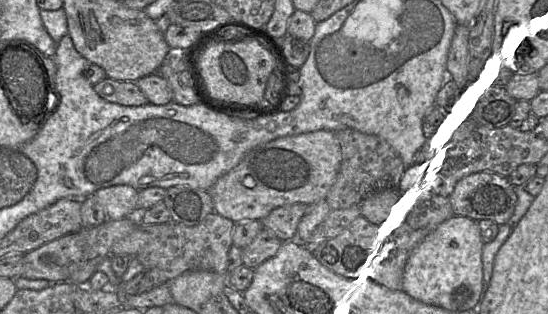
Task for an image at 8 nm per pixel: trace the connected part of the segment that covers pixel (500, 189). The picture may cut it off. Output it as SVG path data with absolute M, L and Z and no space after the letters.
M476 172L462 178L449 198L454 216L465 216L474 221L489 219L498 225L510 222L517 203L515 186L510 179L494 172Z

